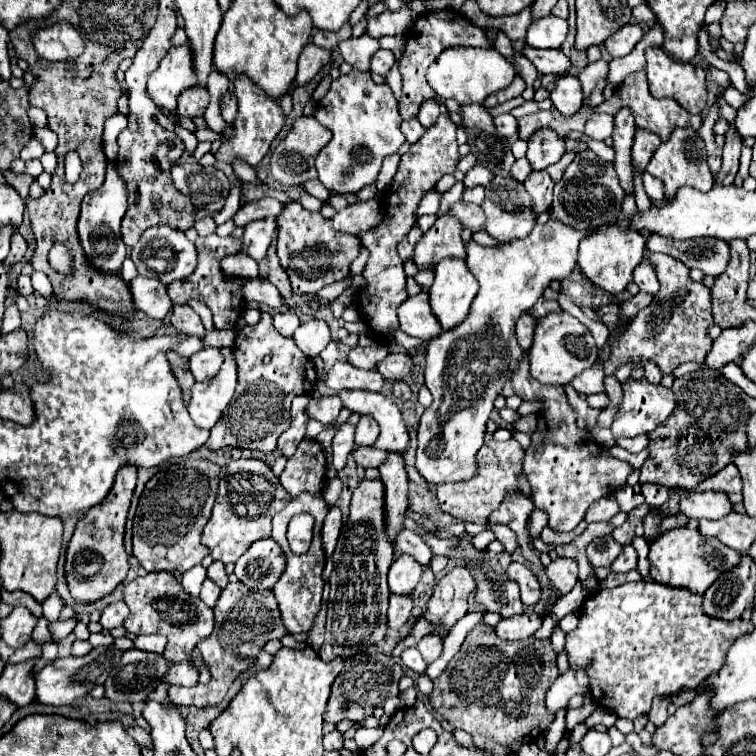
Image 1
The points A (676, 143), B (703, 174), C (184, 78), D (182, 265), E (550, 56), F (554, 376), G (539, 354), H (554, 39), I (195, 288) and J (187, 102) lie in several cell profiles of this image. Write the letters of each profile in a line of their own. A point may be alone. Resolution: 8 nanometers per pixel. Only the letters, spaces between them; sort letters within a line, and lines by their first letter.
A B
C
D
E
F G
H
I
J

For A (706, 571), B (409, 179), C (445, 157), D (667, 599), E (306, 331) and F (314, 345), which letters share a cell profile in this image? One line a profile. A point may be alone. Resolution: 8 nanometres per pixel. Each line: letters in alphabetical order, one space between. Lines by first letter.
A
B C
D
E F

